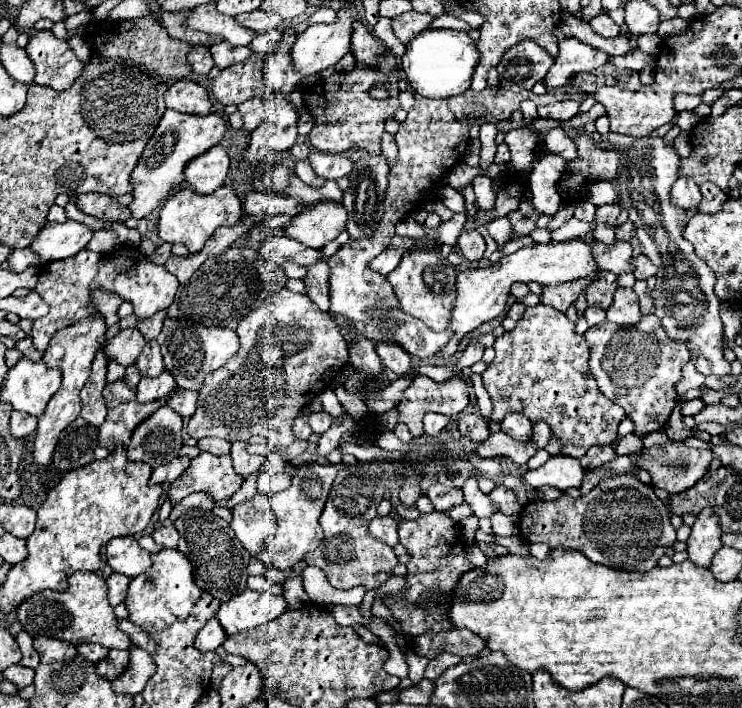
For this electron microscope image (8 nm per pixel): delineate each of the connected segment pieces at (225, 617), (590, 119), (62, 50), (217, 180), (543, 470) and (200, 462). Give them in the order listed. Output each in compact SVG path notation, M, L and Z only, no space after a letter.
M246 589L228 603L222 603L216 613L216 619L224 627L226 635L236 635L254 629L270 619L276 619L284 611L286 601L282 595L274 595L270 591L256 593Z
M596 103L588 113L578 113L578 115L574 115L574 117L572 117L570 121L566 121L566 123L558 123L558 121L552 121L552 119L542 119L542 117L524 123L526 127L530 127L530 129L538 135L536 153L542 151L542 139L544 139L544 135L546 135L548 131L552 131L554 127L560 127L560 129L564 129L568 135L574 135L572 139L574 139L574 143L576 143L578 157L576 157L574 161L566 161L566 167L564 167L564 171L562 171L562 175L560 175L560 181L556 183L556 191L558 191L558 195L562 197L562 203L568 203L568 205L580 203L580 201L586 197L586 191L588 191L588 187L590 187L592 183L596 183L596 181L606 181L606 179L614 179L616 173L618 173L618 167L620 167L620 151L602 147L598 141L592 141L592 137L584 131L584 127L586 127L588 123L594 123L594 121L596 121L598 117L602 117L602 115L606 115L606 111L604 111L604 107L602 107L600 103Z
M50 29L34 31L26 53L36 67L34 83L48 85L56 91L68 89L84 69L84 63L76 59L68 43L56 39Z
M218 145L206 151L206 155L198 155L198 159L186 163L184 177L196 193L208 195L224 185L228 167L230 167L228 153L224 151L222 145Z
M552 455L546 465L542 465L536 471L526 471L520 475L520 479L534 487L536 491L542 485L550 485L556 487L560 491L566 491L570 487L580 487L584 477L584 469L580 465L578 459L570 457L570 455Z
M200 453L190 461L190 467L172 483L168 499L180 503L190 493L206 493L216 503L230 499L242 487L242 477L234 473L230 455L214 457Z

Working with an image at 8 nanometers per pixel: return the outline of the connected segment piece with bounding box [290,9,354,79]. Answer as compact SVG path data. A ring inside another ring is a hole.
M340 9L336 15L336 21L330 25L310 25L304 33L296 37L290 49L290 59L294 69L300 73L300 77L308 79L314 73L320 73L322 69L328 69L330 65L336 65L348 51L350 51L350 35L352 35L352 21L350 9Z

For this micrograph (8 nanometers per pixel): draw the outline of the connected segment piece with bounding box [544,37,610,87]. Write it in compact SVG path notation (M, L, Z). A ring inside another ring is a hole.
M574 37L562 39L558 43L558 49L560 49L558 57L544 79L548 87L562 87L568 83L572 75L582 73L582 71L592 71L594 67L602 67L610 61L608 53L588 43L582 43Z

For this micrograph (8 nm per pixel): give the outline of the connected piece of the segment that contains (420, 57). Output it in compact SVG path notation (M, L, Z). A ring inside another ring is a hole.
M430 29L422 31L406 45L400 67L416 93L428 99L448 99L452 95L462 95L470 87L476 63L478 63L476 43L464 31Z

